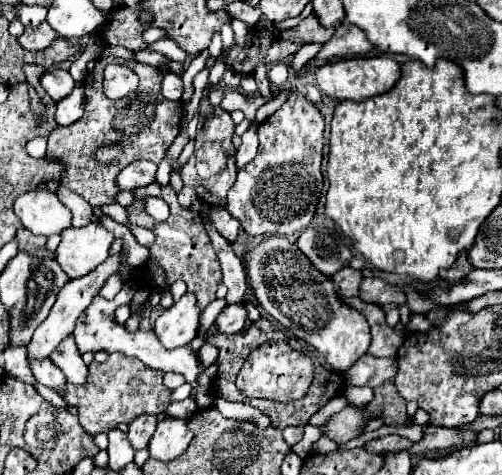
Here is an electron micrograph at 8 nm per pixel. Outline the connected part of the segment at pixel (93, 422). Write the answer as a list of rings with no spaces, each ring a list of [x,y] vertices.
[[[109,354],[109,360],[103,364],[91,362],[87,382],[83,386],[65,384],[61,398],[67,406],[79,410],[81,426],[87,434],[95,436],[99,432],[107,432],[107,428],[115,428],[121,422],[131,422],[139,414],[161,414],[171,404],[171,390],[163,386],[164,373],[143,366],[137,358],[129,358],[125,354]]]

